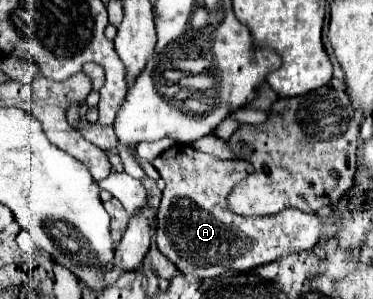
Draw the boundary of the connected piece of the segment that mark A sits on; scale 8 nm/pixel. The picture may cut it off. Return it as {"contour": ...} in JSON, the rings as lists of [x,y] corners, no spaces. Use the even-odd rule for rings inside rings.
{"contour":[[[174,145],[158,155],[152,165],[166,181],[156,215],[156,243],[184,275],[206,279],[218,277],[230,269],[248,271],[284,255],[312,249],[320,237],[334,237],[338,229],[332,217],[320,221],[318,215],[308,215],[300,209],[284,209],[272,217],[260,219],[232,213],[226,199],[233,187],[253,172],[248,161],[222,160],[190,145]],[[236,235],[244,239],[244,245],[236,245]]]}

